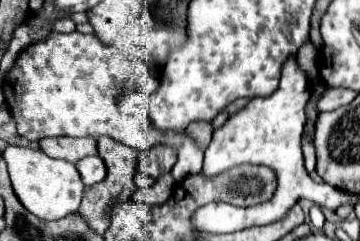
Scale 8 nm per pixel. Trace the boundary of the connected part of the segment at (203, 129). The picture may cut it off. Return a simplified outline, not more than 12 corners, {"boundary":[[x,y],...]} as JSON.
{"boundary":[[192,122],[189,134],[205,150],[212,138],[212,122]]}

